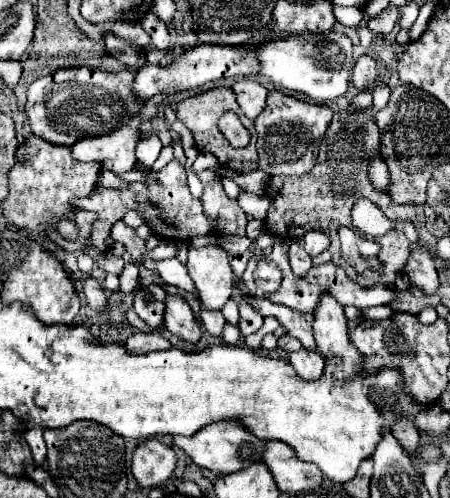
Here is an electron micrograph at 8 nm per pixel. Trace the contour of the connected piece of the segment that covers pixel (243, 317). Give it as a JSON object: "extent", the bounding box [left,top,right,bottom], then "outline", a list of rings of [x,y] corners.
{"extent":[238,302,264,336],"outline":[[[240,302],[240,324],[238,324],[240,332],[244,336],[254,334],[256,330],[262,328],[262,324],[264,324],[264,318],[258,312],[254,312],[246,302]]]}

